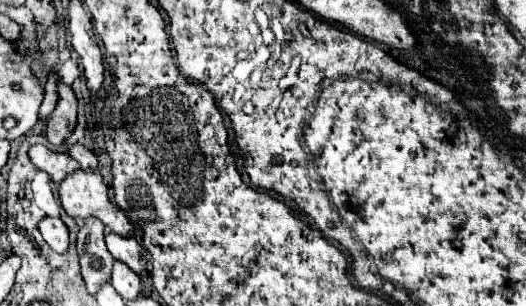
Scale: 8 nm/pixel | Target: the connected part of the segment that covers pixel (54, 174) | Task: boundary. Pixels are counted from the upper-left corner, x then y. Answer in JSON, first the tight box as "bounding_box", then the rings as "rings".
{"bounding_box":[28,144,80,184],"rings":[[[40,144],[32,146],[28,156],[36,168],[44,170],[52,178],[54,184],[60,184],[60,180],[64,180],[68,172],[76,172],[76,168],[80,168],[80,164],[76,164],[76,160],[72,160],[68,154],[50,150]]]}

